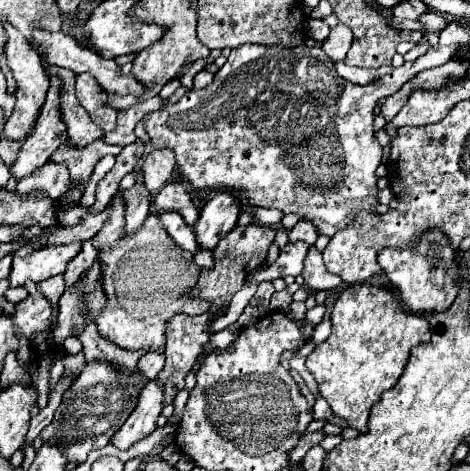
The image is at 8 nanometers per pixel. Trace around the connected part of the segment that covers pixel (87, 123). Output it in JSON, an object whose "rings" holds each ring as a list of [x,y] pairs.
{"rings":[[[46,68],[46,74],[50,74],[52,70],[58,72],[60,78],[64,80],[64,88],[60,96],[62,98],[62,120],[68,126],[68,136],[74,142],[74,146],[84,148],[96,140],[102,140],[104,132],[100,132],[96,124],[92,124],[88,112],[76,100],[72,72],[64,72],[64,68]]]}

